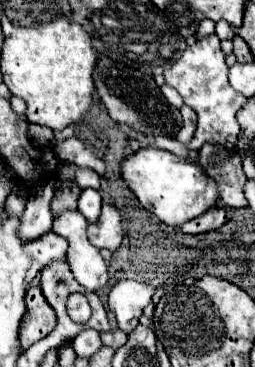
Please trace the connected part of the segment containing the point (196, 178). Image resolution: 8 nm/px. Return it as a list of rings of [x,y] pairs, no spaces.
[[[146,147],[130,155],[122,163],[122,177],[138,197],[142,207],[150,209],[162,223],[168,223],[172,227],[180,227],[182,223],[200,217],[220,201],[216,181],[208,177],[200,165],[156,147]]]

